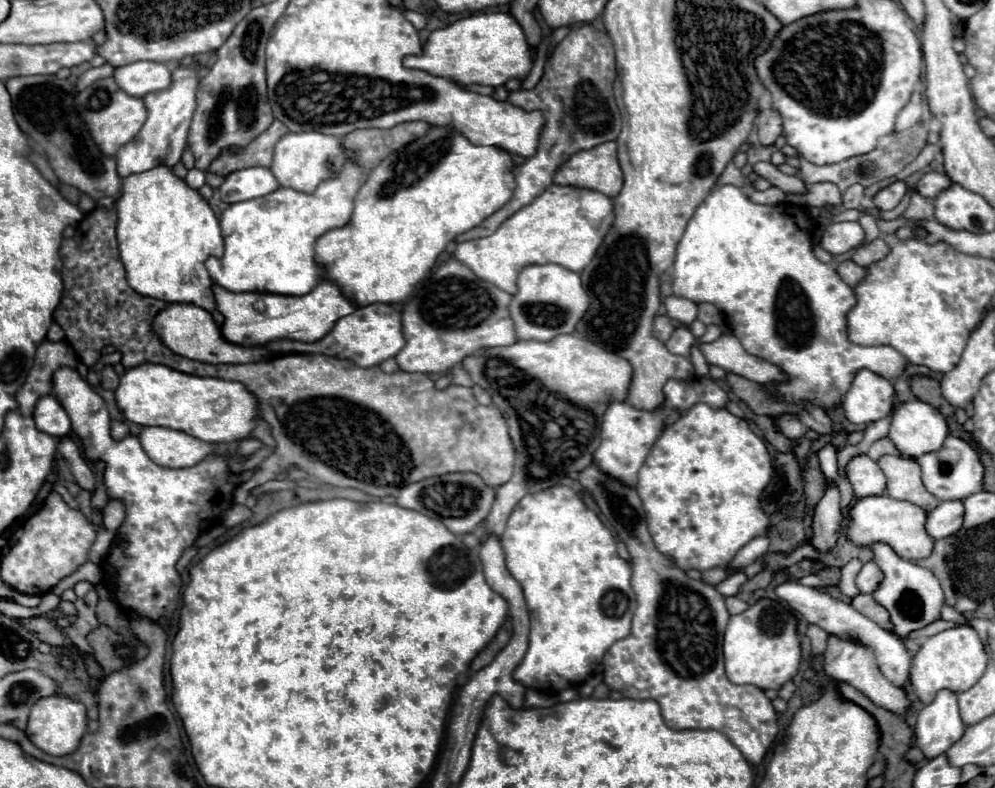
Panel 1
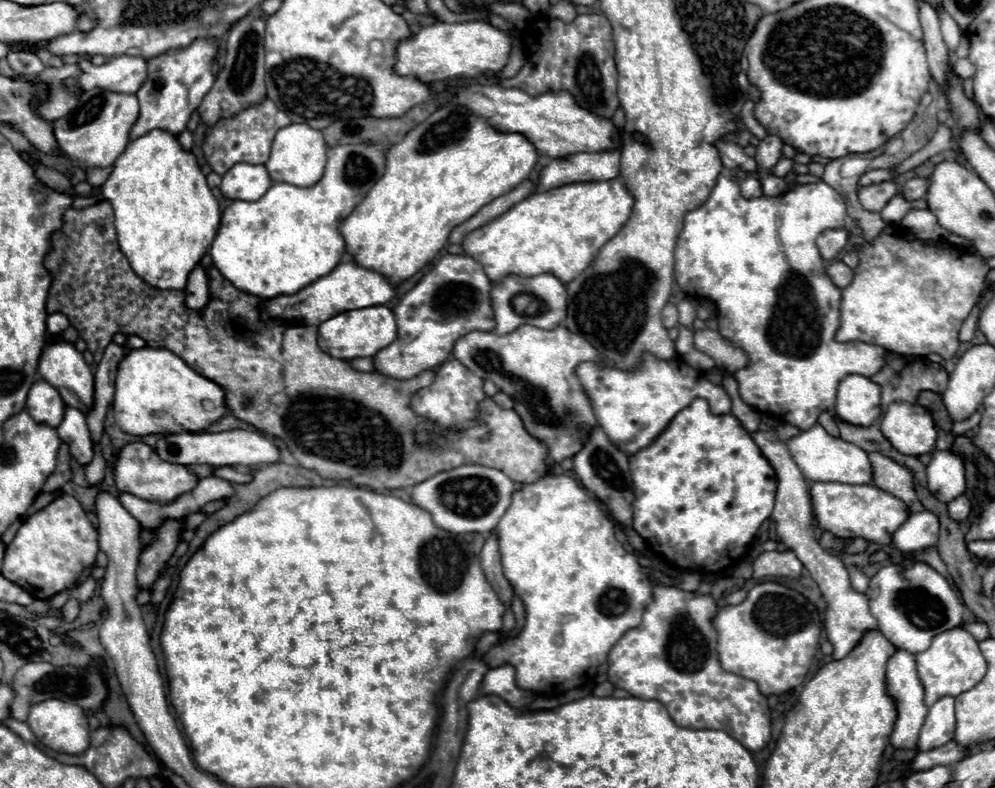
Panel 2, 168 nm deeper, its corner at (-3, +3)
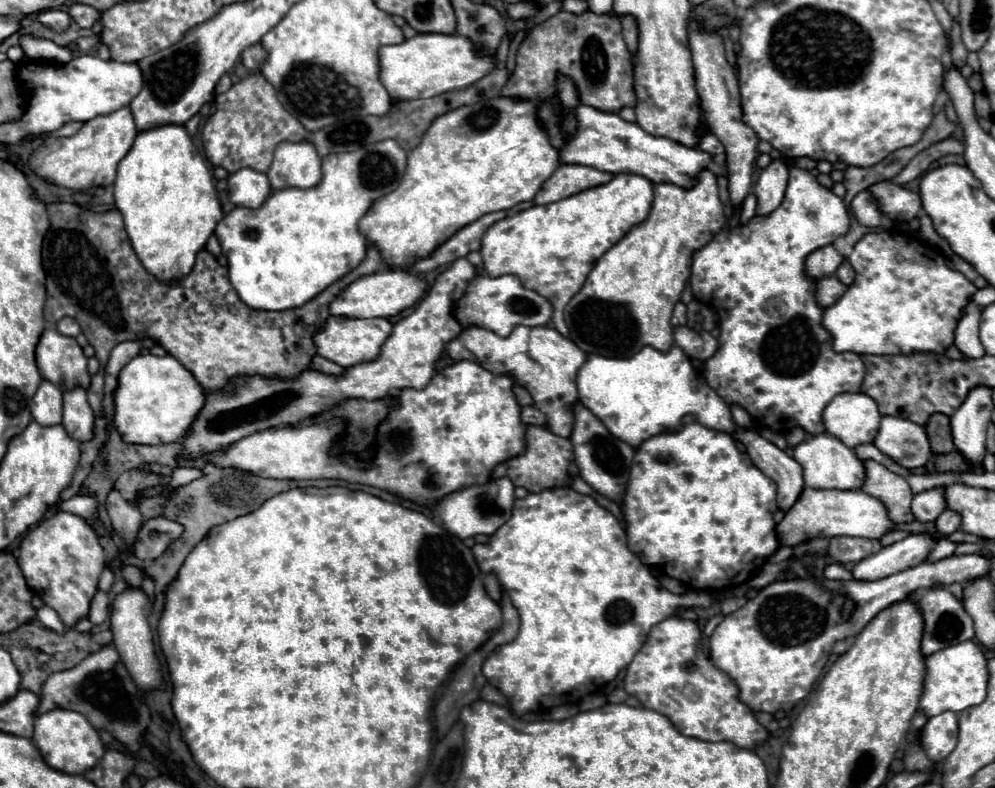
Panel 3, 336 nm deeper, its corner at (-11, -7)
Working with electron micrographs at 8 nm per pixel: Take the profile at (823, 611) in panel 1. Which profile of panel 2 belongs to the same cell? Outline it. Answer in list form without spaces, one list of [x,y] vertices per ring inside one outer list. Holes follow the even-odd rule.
[[[898,649],[894,653],[894,657],[890,657],[888,661],[888,673],[886,673],[886,681],[888,681],[888,693],[892,695],[892,699],[896,701],[896,709],[898,709],[898,721],[894,725],[894,731],[892,731],[892,737],[890,737],[890,743],[896,747],[896,749],[912,749],[916,751],[918,745],[918,733],[920,733],[920,727],[924,723],[924,717],[928,713],[928,707],[924,705],[924,687],[918,679],[918,673],[916,673],[916,663],[914,663],[914,655],[908,653],[908,651],[902,651]]]

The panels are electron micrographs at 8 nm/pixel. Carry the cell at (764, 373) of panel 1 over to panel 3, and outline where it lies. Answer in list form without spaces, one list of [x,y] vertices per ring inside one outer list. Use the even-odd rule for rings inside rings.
[[[688,327],[674,329],[674,343],[692,359],[708,361],[718,351],[718,341],[708,331],[692,331]]]

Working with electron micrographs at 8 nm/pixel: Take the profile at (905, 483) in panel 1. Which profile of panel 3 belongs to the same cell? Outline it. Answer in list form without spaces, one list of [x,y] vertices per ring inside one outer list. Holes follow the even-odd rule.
[[[864,461],[866,465],[866,483],[862,487],[864,493],[880,499],[894,523],[912,523],[912,491],[910,485],[896,473],[888,471],[884,465],[876,461]]]

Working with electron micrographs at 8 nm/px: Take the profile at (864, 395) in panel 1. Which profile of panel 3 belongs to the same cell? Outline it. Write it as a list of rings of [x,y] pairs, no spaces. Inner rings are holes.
[[[840,393],[824,409],[824,425],[830,435],[836,435],[846,447],[872,443],[880,429],[880,411],[866,393]]]

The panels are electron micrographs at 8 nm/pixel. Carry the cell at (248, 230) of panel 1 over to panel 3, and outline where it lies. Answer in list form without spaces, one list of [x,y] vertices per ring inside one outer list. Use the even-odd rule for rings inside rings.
[[[386,139],[386,141],[374,143],[370,147],[364,147],[360,151],[350,151],[350,153],[344,153],[344,155],[326,155],[324,161],[322,161],[322,181],[320,181],[320,185],[316,185],[312,189],[280,189],[280,191],[272,191],[272,195],[266,199],[266,203],[262,207],[258,207],[258,209],[236,207],[228,215],[224,215],[224,219],[216,227],[216,237],[218,237],[220,245],[222,245],[222,253],[228,259],[230,283],[234,285],[240,299],[244,303],[248,303],[248,307],[252,307],[252,309],[266,309],[266,311],[284,311],[284,309],[300,307],[300,305],[308,303],[310,299],[314,299],[318,293],[322,293],[326,287],[330,287],[334,281],[344,277],[348,271],[358,267],[358,263],[366,255],[366,239],[358,231],[358,221],[364,217],[364,213],[370,209],[370,205],[376,199],[388,195],[390,191],[394,191],[400,185],[400,179],[404,175],[404,167],[406,167],[406,151],[394,139]]]

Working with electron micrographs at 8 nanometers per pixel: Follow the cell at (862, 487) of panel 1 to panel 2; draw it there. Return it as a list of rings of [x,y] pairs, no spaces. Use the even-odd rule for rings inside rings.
[[[816,423],[812,429],[806,429],[806,431],[798,433],[796,437],[792,437],[788,441],[788,449],[790,449],[794,461],[798,463],[804,479],[810,483],[836,481],[836,483],[848,483],[848,485],[864,485],[864,483],[872,481],[872,467],[870,467],[868,455],[860,447],[856,447],[848,441],[828,435],[820,423]]]

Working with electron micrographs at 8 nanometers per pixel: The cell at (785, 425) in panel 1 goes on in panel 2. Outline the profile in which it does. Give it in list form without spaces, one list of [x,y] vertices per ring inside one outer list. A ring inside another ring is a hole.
[[[824,411],[822,415],[820,415],[820,419],[818,419],[818,423],[832,435],[832,437],[840,437],[840,429],[838,429],[838,425],[836,425],[836,421],[834,421],[834,417],[828,413],[828,411]]]

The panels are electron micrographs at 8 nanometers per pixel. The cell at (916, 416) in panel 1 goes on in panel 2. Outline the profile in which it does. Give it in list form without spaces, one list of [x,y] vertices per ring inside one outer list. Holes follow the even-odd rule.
[[[910,403],[888,405],[880,419],[880,431],[896,451],[914,457],[930,453],[938,439],[932,415],[924,407]]]

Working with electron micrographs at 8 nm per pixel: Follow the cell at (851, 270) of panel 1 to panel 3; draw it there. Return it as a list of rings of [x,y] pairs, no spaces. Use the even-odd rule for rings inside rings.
[[[822,277],[816,281],[816,299],[820,307],[830,307],[832,303],[836,303],[836,299],[840,299],[840,295],[844,295],[844,291],[848,289],[838,277]]]

